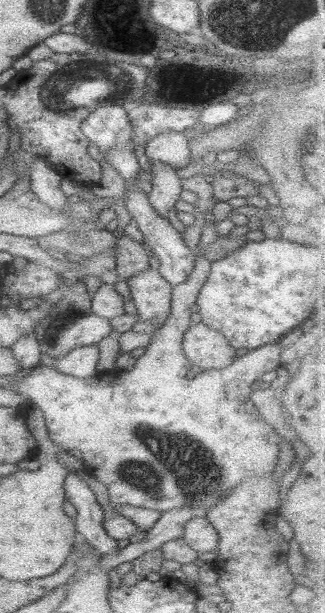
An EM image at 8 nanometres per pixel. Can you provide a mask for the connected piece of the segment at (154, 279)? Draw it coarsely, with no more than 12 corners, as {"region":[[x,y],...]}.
{"region":[[157,270],[126,280],[140,321],[164,325],[171,285]]}

